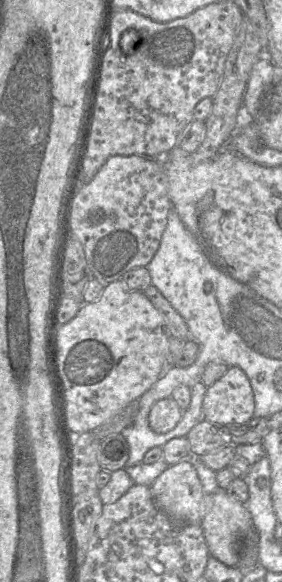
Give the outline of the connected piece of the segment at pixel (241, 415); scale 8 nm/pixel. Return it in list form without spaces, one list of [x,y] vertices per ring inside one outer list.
[[[230,366],[227,372],[207,388],[203,399],[203,417],[219,426],[245,424],[254,418],[255,400],[247,374],[237,366]]]

